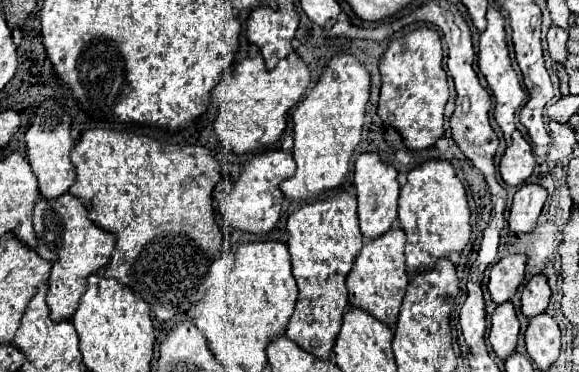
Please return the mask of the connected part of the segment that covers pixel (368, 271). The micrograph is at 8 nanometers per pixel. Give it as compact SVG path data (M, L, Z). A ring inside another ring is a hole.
M401 228L387 230L383 238L371 238L363 244L361 252L355 258L355 264L347 276L347 290L349 290L349 304L365 308L377 320L385 322L387 326L395 326L397 314L405 296L405 288L409 282L409 274L405 268L405 234Z

